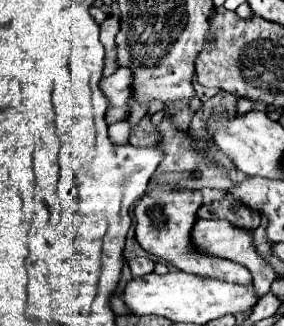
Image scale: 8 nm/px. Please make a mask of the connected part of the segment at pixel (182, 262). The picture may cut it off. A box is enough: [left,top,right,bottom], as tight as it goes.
[134,185,252,285]

